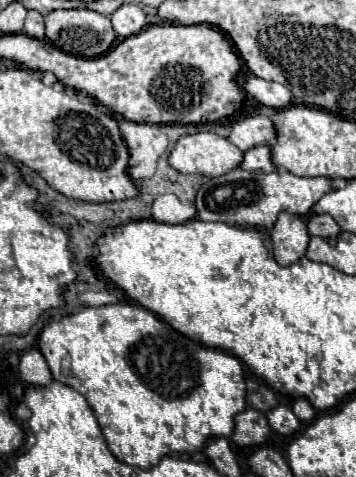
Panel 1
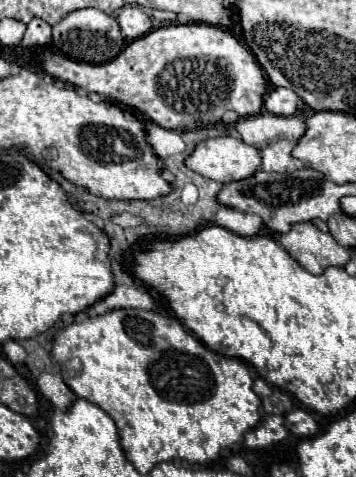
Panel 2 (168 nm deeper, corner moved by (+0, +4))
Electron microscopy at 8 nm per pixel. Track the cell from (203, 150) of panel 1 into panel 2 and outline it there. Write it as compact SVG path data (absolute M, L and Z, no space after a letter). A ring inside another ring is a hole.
M234 137L202 141L186 159L186 165L218 183L248 179L260 169L260 151Z

